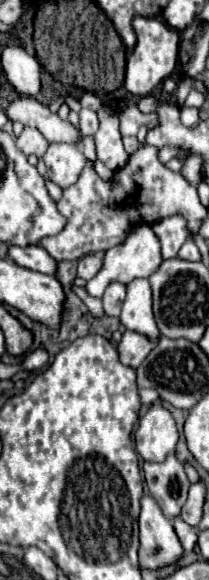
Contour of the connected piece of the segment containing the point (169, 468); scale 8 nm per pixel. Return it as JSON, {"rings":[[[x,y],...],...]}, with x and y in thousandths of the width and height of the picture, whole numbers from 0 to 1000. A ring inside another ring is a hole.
{"rings":[[[804,783],[775,797],[689,797],[689,824],[718,841],[718,855],[756,866],[794,893],[852,893],[890,866],[909,831],[880,817],[880,803],[833,783]],[[852,828],[852,852],[823,834]]]}

